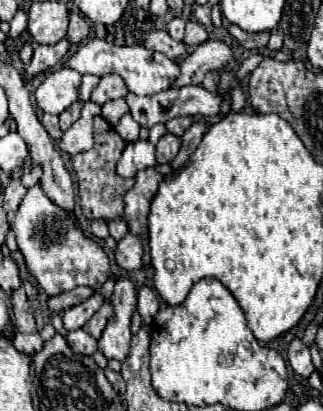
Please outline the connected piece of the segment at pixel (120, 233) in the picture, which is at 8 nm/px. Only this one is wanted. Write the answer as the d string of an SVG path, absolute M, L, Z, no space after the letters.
M115 218L115 220L109 222L109 232L115 240L121 240L129 230L127 230L127 224L125 224L123 218Z

